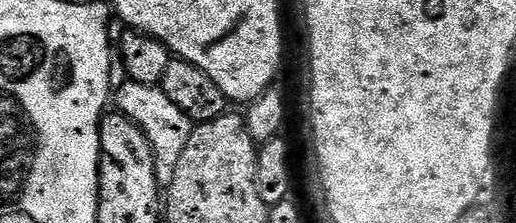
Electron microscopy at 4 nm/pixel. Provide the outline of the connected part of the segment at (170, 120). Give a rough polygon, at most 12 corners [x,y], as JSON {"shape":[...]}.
{"shape":[[126,79],[116,111],[140,126],[167,190],[194,123],[161,88]]}

